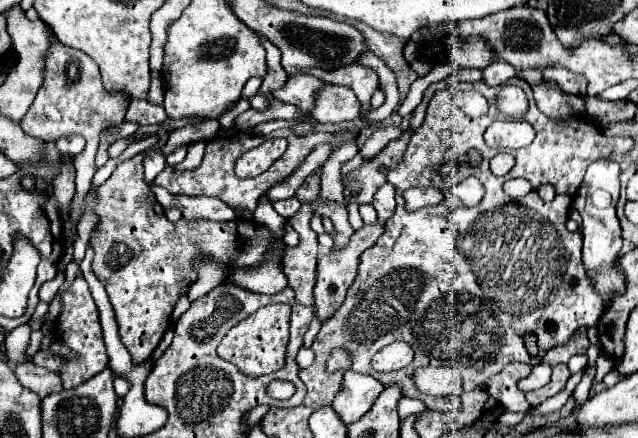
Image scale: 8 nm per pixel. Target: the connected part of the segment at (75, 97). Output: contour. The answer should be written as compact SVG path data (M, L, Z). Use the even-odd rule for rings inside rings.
M53 36L53 46L49 50L49 56L45 60L45 82L41 84L31 108L19 122L23 132L38 138L44 142L55 142L61 136L73 136L79 134L86 141L81 154L74 157L76 170L76 193L73 201L76 205L71 212L71 221L64 222L63 230L66 239L72 239L77 233L76 222L83 214L83 200L87 194L92 178L97 171L95 156L99 146L99 132L109 122L123 122L123 116L127 112L127 94L121 92L119 96L105 92L95 62L89 56L83 56L81 50L69 48L65 44L59 44Z

